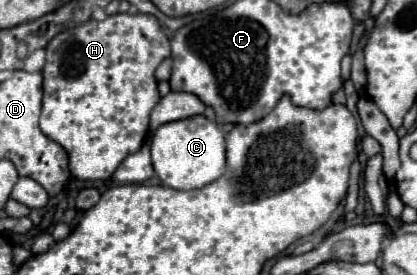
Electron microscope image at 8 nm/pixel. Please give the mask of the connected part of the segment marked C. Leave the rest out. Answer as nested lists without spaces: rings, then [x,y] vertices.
[[[205,115],[165,123],[165,127],[157,127],[151,139],[151,159],[163,185],[179,191],[201,189],[225,173],[225,135],[219,125]]]

